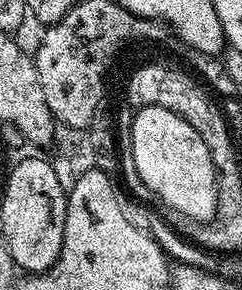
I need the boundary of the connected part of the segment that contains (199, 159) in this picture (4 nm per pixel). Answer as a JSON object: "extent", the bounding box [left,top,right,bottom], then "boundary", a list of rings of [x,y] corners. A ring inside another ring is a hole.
{"extent":[131,107,218,222],"boundary":[[[149,107],[135,109],[135,118],[131,121],[131,161],[143,180],[143,185],[151,193],[156,193],[163,205],[168,209],[176,209],[184,215],[192,216],[199,222],[213,222],[218,211],[218,179],[215,174],[213,159],[210,158],[209,147],[205,147],[205,139],[181,119],[181,115],[173,115],[173,111],[165,111],[165,107]]]}

